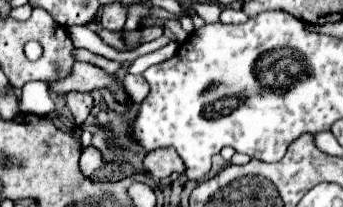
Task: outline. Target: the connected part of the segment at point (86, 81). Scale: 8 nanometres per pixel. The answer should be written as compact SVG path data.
M74 63L68 77L48 83L48 89L54 93L70 93L70 87L74 89L76 87L82 87L82 89L84 87L108 87L116 95L116 99L122 99L120 95L122 87L116 83L116 79L112 75L106 75L102 69L90 63Z

